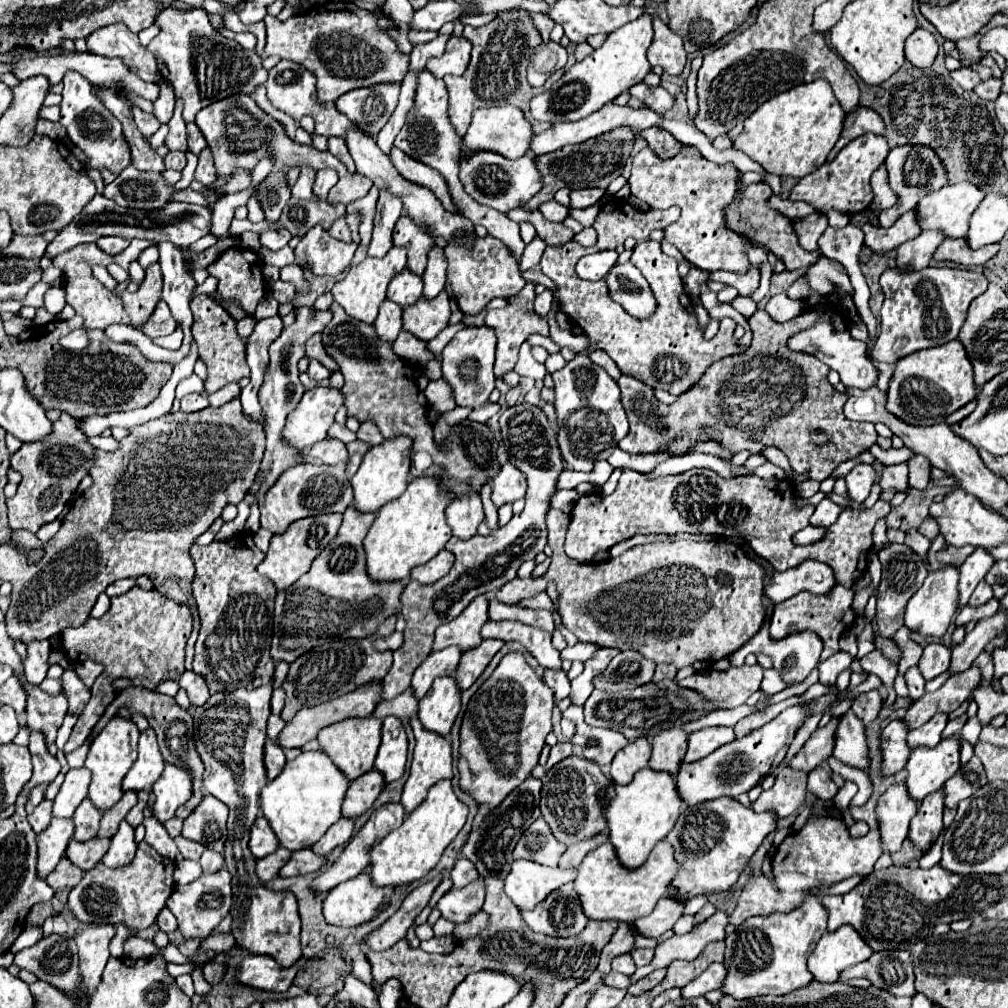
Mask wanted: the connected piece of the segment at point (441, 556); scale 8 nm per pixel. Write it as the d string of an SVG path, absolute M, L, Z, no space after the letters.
M441 550L433 560L429 560L429 562L425 562L425 564L413 568L411 578L417 580L417 582L421 582L421 584L431 584L431 582L443 578L443 576L451 570L453 560L455 560L453 552Z

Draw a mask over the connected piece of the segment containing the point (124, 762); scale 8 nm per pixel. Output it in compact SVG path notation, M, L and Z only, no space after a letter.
M113 716L109 724L101 730L101 734L97 734L97 738L91 742L85 768L93 772L89 798L99 810L111 808L123 796L121 780L127 774L127 770L133 766L133 762L137 760L137 738L139 738L139 728L133 720L127 720L123 716Z

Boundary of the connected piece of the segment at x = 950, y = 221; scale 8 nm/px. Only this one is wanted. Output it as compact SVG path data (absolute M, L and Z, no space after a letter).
M959 182L959 184L947 184L937 192L929 192L925 198L921 198L921 204L917 204L917 218L923 230L943 230L951 238L961 238L969 230L969 220L973 212L979 208L981 200L985 198L985 192L975 186L973 182Z

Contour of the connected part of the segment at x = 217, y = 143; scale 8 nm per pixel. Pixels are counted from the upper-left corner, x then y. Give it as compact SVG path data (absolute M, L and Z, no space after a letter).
M235 94L235 96L209 104L201 112L197 112L195 124L201 128L203 136L207 138L209 148L213 148L213 156L217 160L215 166L217 166L217 172L221 172L221 176L229 176L229 172L233 172L233 168L253 168L261 158L269 158L283 172L289 172L295 166L297 168L309 166L313 170L333 168L341 180L329 190L329 204L355 202L355 200L363 198L369 192L369 188L373 186L369 178L365 178L357 172L351 174L347 170L347 166L341 160L337 160L333 154L321 152L313 146L303 146L303 144L297 144L295 140L291 140L287 136L283 124L279 120L275 120L273 116L269 116L265 110L261 110L249 94Z

